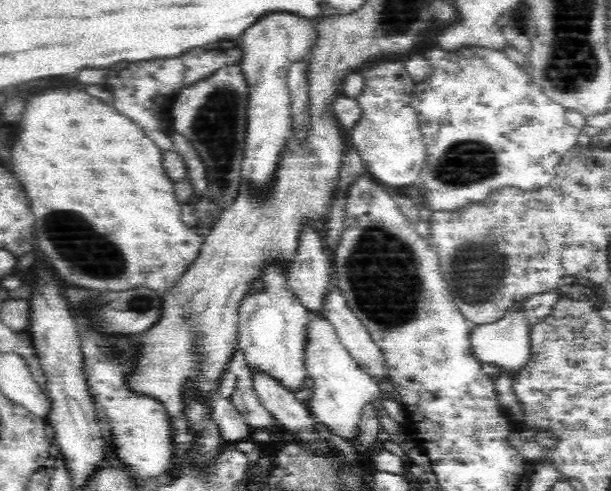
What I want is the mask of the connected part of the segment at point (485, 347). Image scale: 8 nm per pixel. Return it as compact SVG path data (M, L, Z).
M526 298L514 302L514 308L506 313L504 318L500 318L494 324L475 326L472 332L471 342L475 348L475 354L479 356L482 363L497 364L504 370L516 372L528 362L530 358L530 336L531 324L527 321L524 304Z

